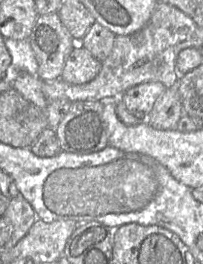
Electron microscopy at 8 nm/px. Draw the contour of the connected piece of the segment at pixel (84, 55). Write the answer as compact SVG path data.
M78 42L66 58L60 79L70 84L84 84L93 80L101 67L102 62Z

